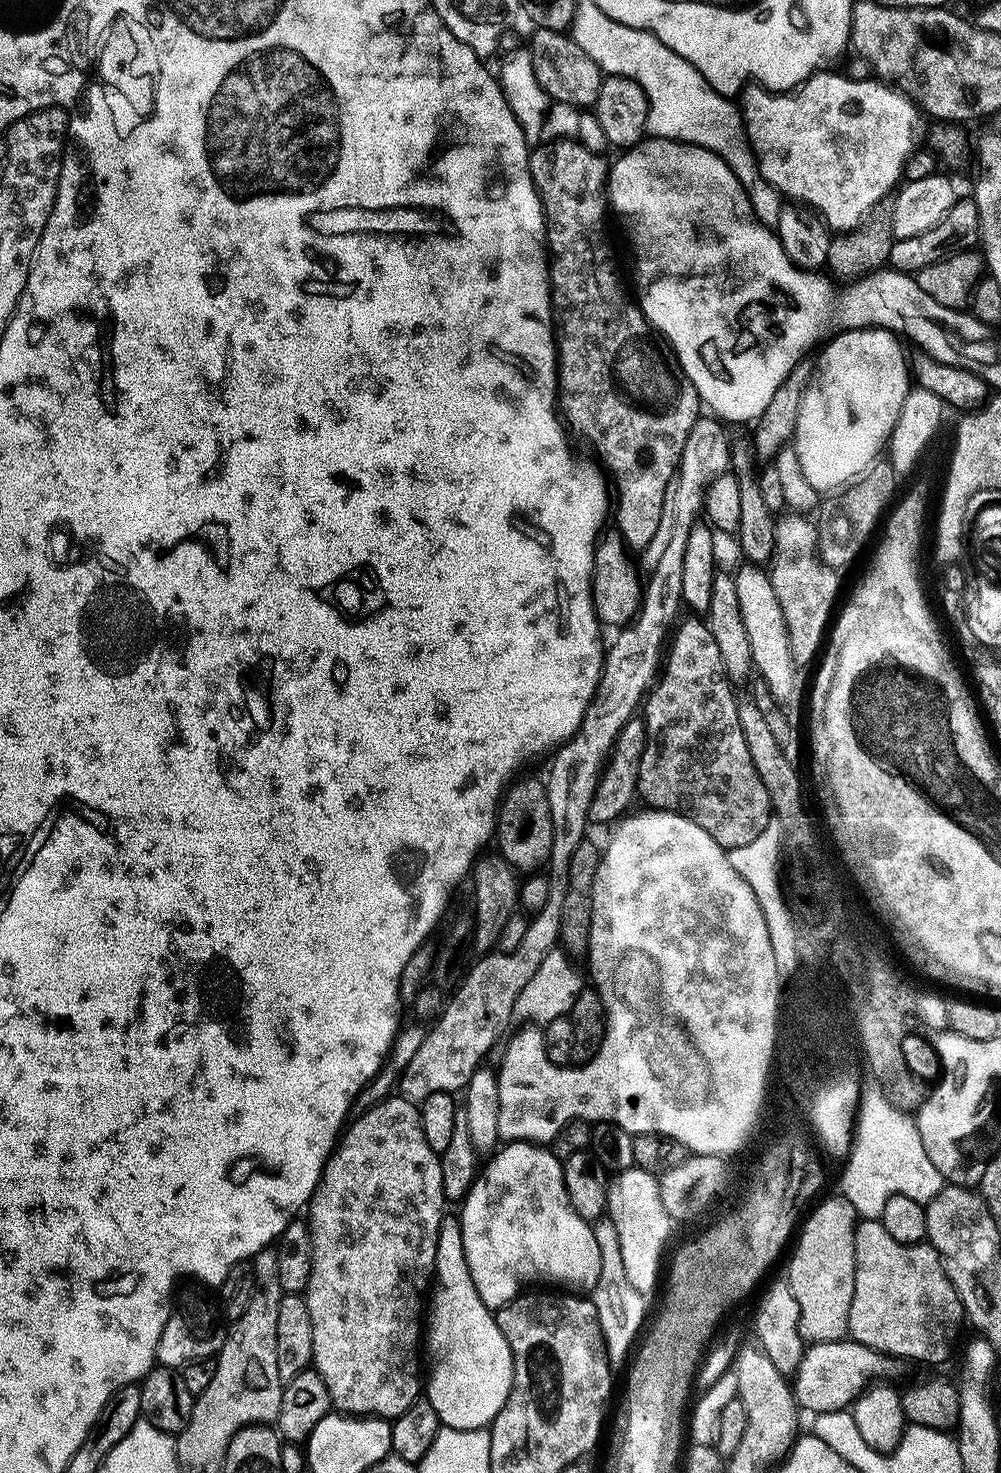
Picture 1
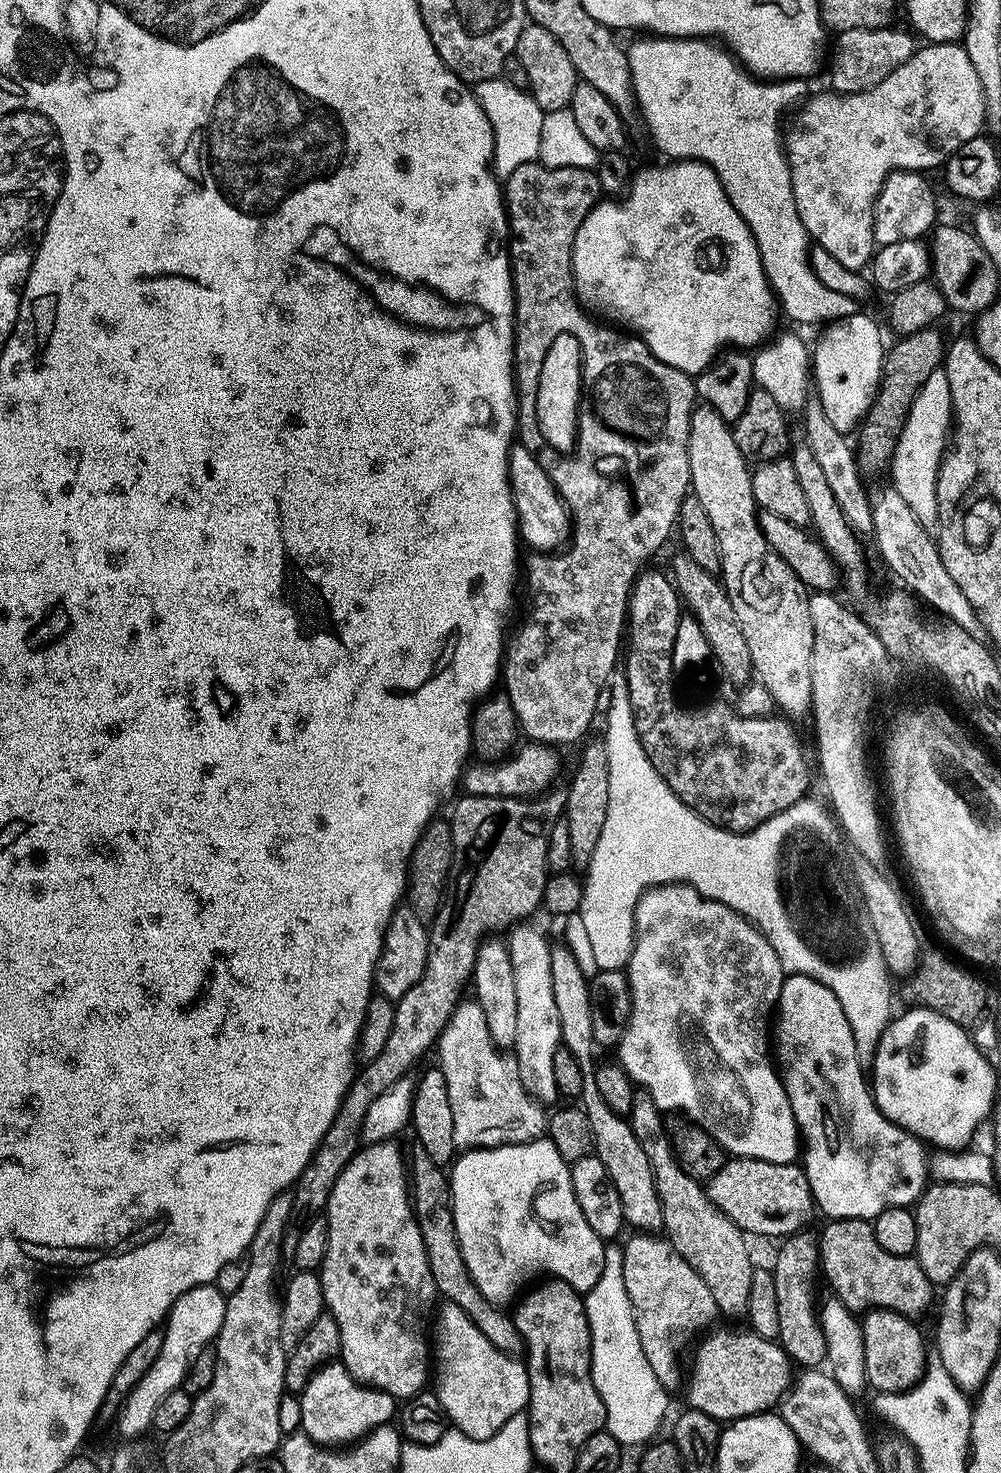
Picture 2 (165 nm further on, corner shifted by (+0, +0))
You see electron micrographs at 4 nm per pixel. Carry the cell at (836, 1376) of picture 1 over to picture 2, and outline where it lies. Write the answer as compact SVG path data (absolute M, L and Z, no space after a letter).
M751 1330L715 1332L696 1352L687 1407L721 1422L771 1413L792 1391L794 1361L779 1343L764 1340Z

